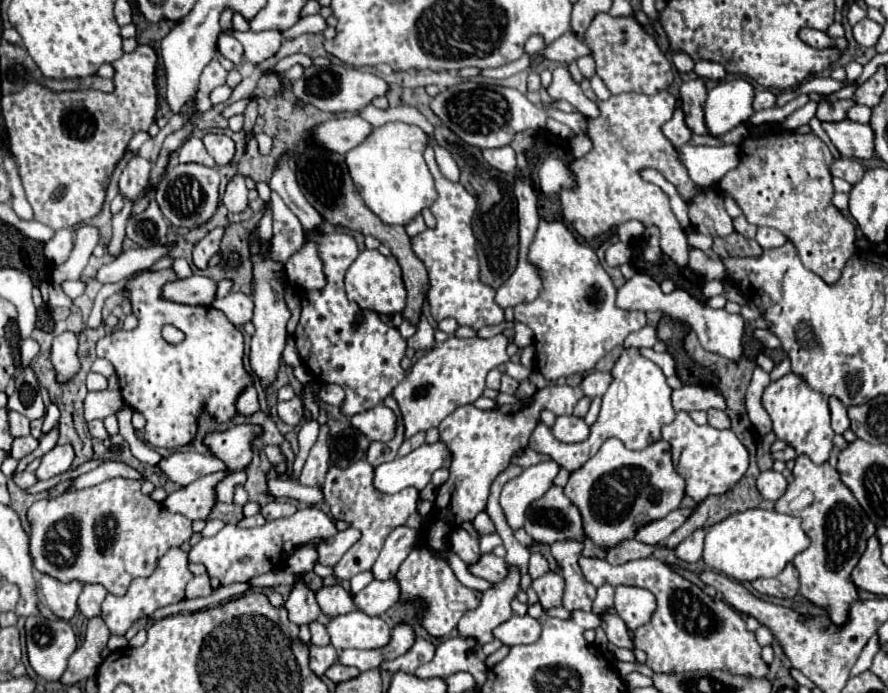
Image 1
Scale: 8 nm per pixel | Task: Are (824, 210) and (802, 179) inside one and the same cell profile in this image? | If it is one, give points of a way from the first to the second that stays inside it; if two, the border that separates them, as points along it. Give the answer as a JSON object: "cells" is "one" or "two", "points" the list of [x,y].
{"cells":"one","points":[[816,195]]}

